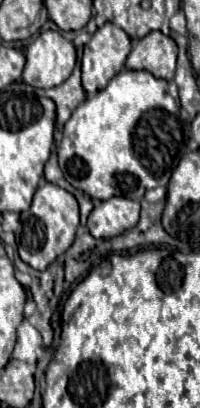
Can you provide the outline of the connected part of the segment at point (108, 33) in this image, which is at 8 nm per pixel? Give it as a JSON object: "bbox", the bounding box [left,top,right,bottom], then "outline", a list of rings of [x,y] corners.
{"bbox":[82,23,130,95],"outline":[[[114,23],[102,25],[84,47],[82,87],[88,95],[102,91],[108,81],[124,69],[130,53],[130,37]]]}

